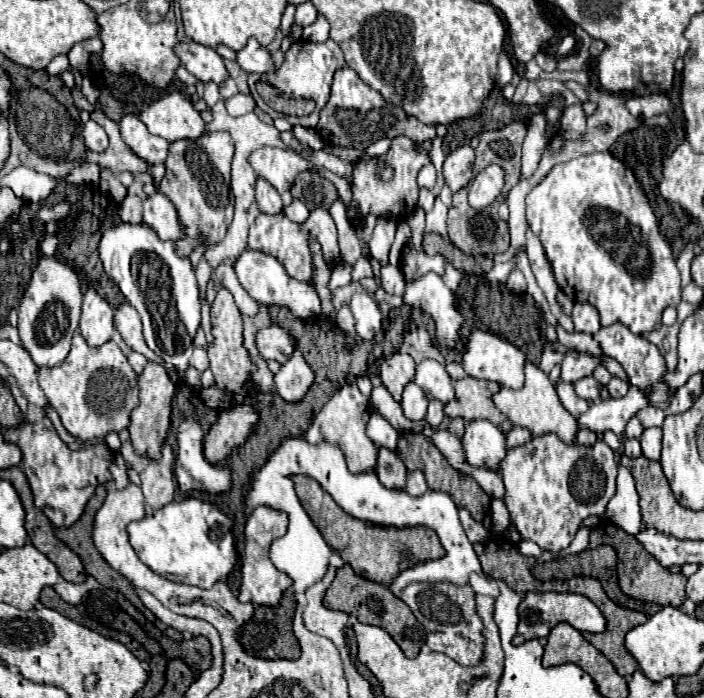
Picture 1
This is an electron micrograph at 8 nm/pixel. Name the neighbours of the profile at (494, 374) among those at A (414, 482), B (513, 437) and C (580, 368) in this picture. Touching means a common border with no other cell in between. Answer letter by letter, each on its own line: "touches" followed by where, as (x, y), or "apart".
A: apart
B: apart
C: apart

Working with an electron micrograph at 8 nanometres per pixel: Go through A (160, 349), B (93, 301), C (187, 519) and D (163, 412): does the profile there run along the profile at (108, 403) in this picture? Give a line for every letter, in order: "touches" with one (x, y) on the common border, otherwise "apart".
A: apart
B: touches (90, 344)
C: apart
D: touches (139, 401)

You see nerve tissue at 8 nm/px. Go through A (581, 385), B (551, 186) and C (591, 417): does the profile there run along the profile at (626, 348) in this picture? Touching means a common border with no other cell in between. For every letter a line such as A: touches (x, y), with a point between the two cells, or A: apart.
A: apart
B: touches (625, 326)
C: touches (643, 390)

